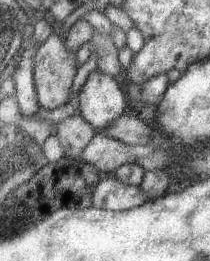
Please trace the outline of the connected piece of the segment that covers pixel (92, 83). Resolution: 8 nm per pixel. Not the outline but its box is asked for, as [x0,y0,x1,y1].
[77,69,125,132]

